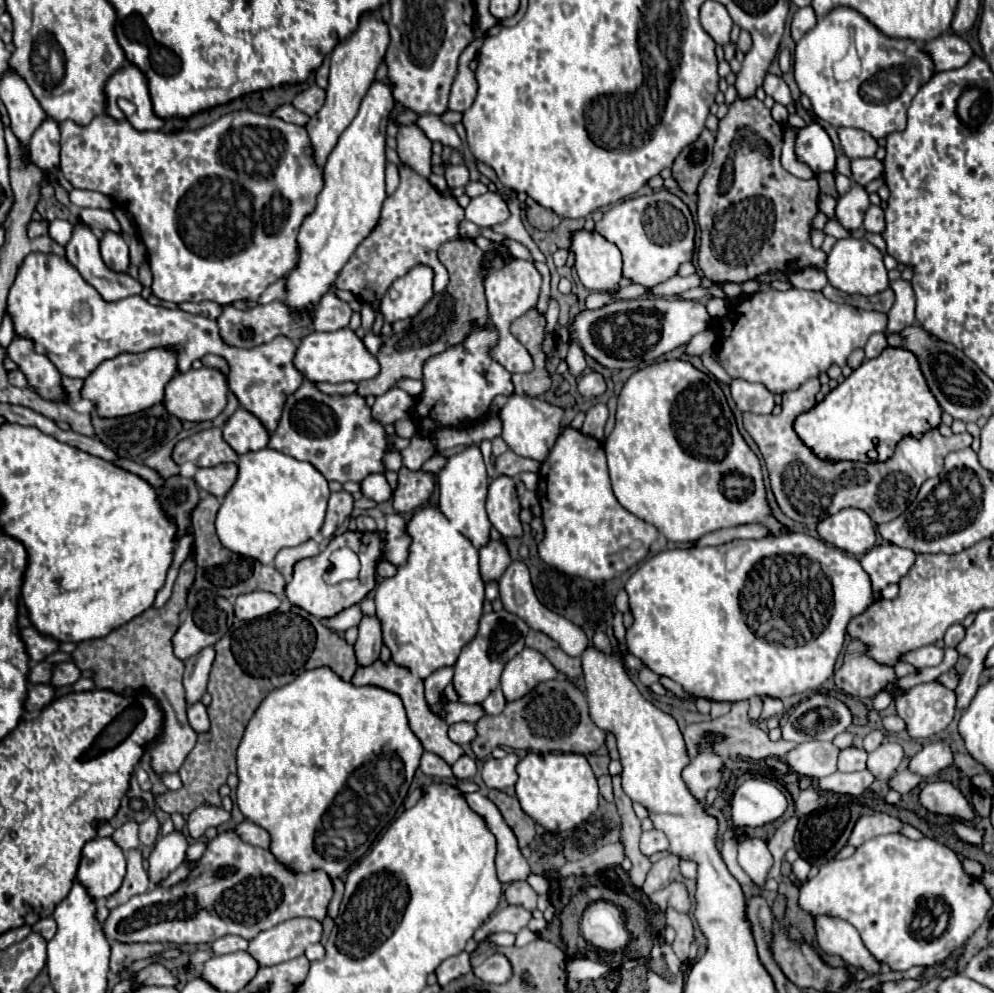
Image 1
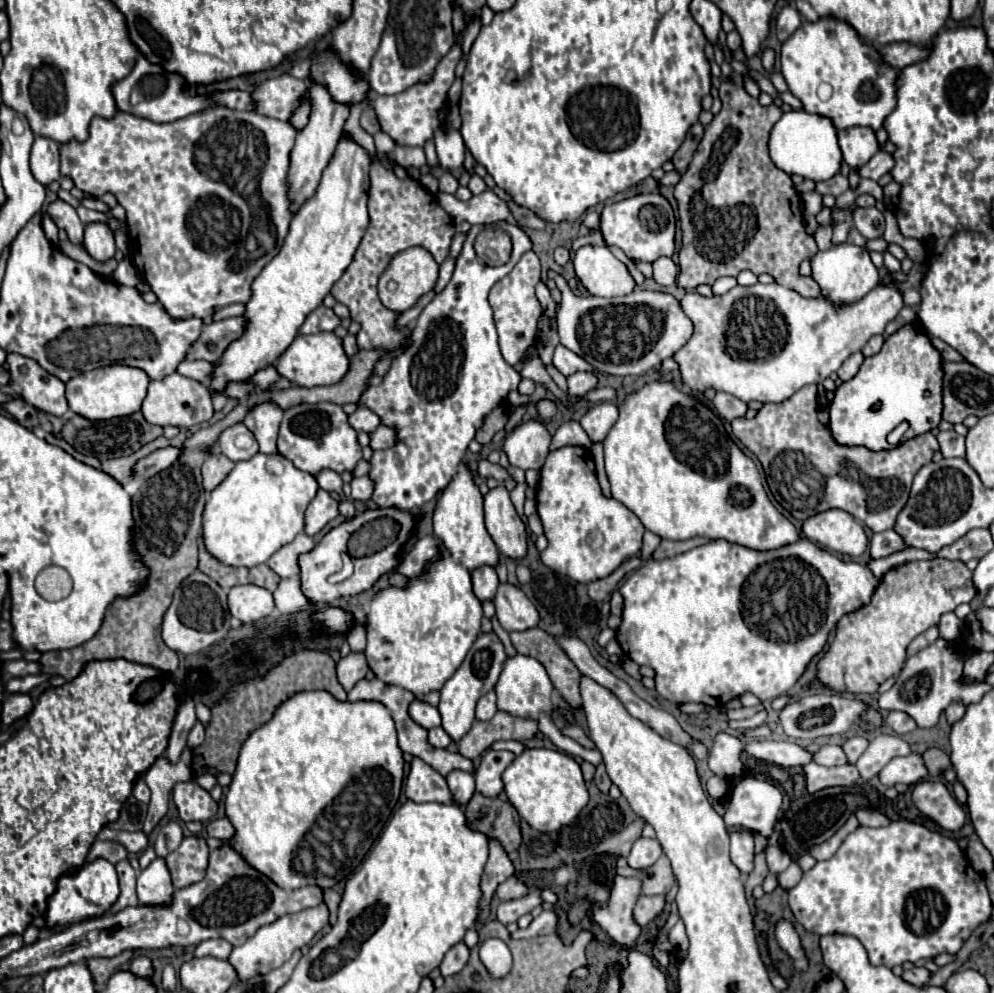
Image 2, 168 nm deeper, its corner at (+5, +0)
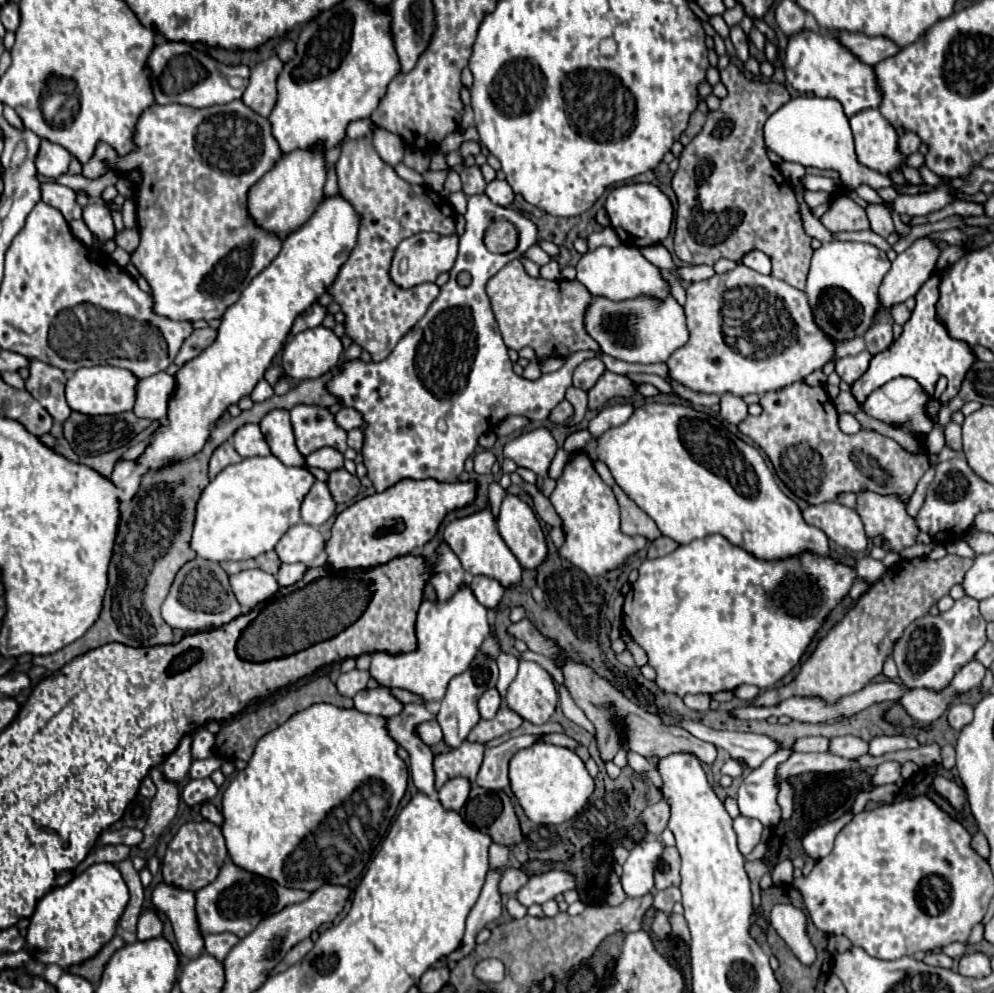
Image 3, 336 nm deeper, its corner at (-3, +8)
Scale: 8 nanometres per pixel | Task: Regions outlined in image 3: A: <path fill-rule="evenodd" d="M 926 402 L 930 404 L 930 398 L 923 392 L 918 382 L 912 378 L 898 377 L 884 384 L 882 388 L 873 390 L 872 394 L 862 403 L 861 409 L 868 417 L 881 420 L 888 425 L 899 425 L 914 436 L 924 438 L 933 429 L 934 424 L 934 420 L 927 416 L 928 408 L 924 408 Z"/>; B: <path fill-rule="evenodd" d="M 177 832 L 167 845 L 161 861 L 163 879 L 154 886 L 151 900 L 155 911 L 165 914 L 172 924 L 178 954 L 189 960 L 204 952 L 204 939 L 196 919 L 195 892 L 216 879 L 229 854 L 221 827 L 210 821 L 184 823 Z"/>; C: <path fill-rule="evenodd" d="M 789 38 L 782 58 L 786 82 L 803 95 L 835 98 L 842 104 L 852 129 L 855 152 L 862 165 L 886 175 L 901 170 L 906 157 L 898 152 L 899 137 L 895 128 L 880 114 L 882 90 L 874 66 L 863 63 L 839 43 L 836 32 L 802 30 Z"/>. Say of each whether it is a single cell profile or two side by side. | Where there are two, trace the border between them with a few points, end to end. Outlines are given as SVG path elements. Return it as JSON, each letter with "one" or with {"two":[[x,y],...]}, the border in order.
{"A":"one","B":{"two":[[163,878],[168,883],[184,889],[190,889],[194,892]]},"C":{"two":[[878,109],[867,107],[858,111],[849,119]]}}

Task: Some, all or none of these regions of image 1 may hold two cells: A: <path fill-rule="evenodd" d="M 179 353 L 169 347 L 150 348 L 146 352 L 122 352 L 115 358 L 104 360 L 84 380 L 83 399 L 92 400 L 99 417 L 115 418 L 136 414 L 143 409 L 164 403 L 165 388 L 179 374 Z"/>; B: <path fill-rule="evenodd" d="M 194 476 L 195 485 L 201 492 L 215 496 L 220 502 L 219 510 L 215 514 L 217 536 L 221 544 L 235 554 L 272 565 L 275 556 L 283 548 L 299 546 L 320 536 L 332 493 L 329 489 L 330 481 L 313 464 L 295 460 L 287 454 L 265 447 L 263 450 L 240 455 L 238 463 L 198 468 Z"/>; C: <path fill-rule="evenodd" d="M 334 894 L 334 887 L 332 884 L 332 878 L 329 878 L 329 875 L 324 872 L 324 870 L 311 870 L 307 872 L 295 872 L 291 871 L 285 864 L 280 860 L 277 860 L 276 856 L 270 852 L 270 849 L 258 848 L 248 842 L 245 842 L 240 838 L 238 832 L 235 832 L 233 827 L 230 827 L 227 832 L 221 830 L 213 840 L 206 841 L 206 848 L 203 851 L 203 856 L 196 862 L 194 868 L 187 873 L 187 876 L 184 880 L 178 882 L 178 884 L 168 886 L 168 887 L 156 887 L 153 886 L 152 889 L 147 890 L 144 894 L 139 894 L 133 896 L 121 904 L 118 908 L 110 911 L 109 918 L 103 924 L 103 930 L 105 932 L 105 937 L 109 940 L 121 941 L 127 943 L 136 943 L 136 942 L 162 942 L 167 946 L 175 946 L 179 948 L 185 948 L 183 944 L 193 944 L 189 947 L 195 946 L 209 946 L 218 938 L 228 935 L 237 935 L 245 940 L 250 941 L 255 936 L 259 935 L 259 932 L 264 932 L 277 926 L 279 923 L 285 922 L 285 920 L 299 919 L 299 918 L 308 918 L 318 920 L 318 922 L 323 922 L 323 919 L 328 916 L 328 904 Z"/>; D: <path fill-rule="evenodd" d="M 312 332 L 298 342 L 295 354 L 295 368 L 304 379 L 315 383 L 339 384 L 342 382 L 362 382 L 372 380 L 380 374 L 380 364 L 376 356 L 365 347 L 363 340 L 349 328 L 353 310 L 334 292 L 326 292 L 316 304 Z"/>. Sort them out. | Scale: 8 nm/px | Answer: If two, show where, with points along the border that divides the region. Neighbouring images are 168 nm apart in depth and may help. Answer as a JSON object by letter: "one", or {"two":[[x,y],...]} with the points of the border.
{"A":"one","B":{"two":[[238,463],[236,480],[226,492],[221,503]]},"C":"one","D":{"two":[[348,327],[339,327],[330,331],[312,331]]}}

